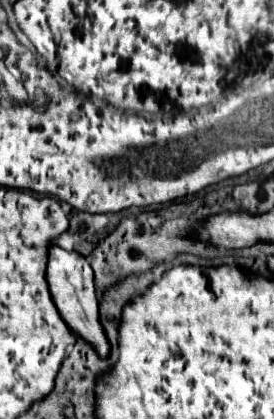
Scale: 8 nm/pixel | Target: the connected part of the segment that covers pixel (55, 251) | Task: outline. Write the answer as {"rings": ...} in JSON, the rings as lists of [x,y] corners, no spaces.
{"rings":[[[51,245],[49,265],[47,265],[47,281],[49,281],[53,301],[61,313],[61,317],[67,321],[67,325],[77,335],[81,335],[85,341],[89,341],[101,357],[107,357],[109,355],[109,343],[105,339],[103,327],[99,323],[97,289],[95,289],[95,281],[93,281],[93,269],[87,263],[87,259],[81,257],[79,253],[69,253],[69,251],[61,249],[59,245]]]}

